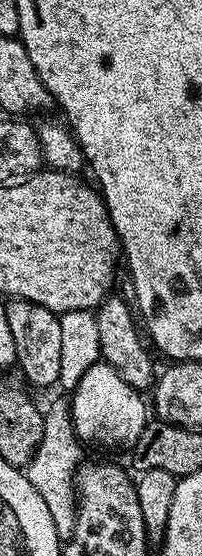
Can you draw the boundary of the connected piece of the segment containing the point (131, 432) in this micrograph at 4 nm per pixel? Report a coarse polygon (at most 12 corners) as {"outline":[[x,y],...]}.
{"outline":[[112,365],[70,393],[81,442],[131,450],[150,420],[141,390]]}

